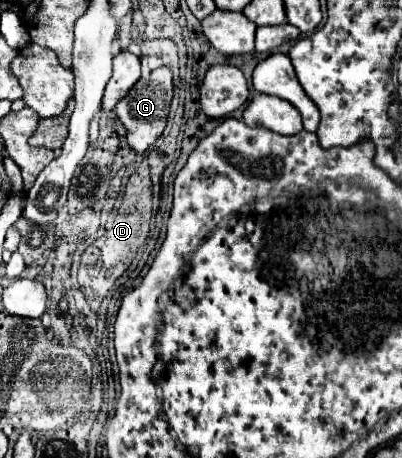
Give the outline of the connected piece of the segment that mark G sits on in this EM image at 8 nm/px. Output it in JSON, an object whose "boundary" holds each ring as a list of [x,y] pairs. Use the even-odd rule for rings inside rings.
{"boundary":[[[157,68],[149,74],[149,78],[141,78],[137,86],[115,106],[115,112],[123,126],[127,128],[127,144],[137,152],[143,154],[165,130],[167,116],[169,116],[169,104],[173,98],[173,82],[171,82],[171,70],[169,68]]]}

